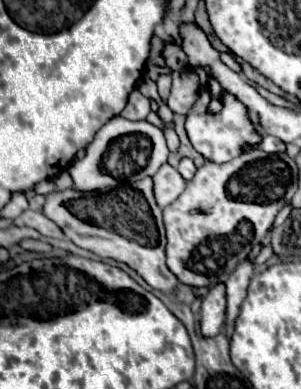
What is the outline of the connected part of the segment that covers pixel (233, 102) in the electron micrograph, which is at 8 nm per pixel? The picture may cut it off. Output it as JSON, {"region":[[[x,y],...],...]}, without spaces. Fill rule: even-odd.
{"region":[[[206,89],[198,95],[198,101],[190,107],[186,113],[186,133],[192,143],[192,147],[214,163],[226,163],[234,159],[236,155],[244,153],[244,145],[258,145],[262,141],[262,135],[252,127],[252,121],[248,119],[248,109],[244,103],[240,103],[232,93],[222,91],[222,109],[218,113],[208,111],[208,105],[212,101],[212,93]]]}

